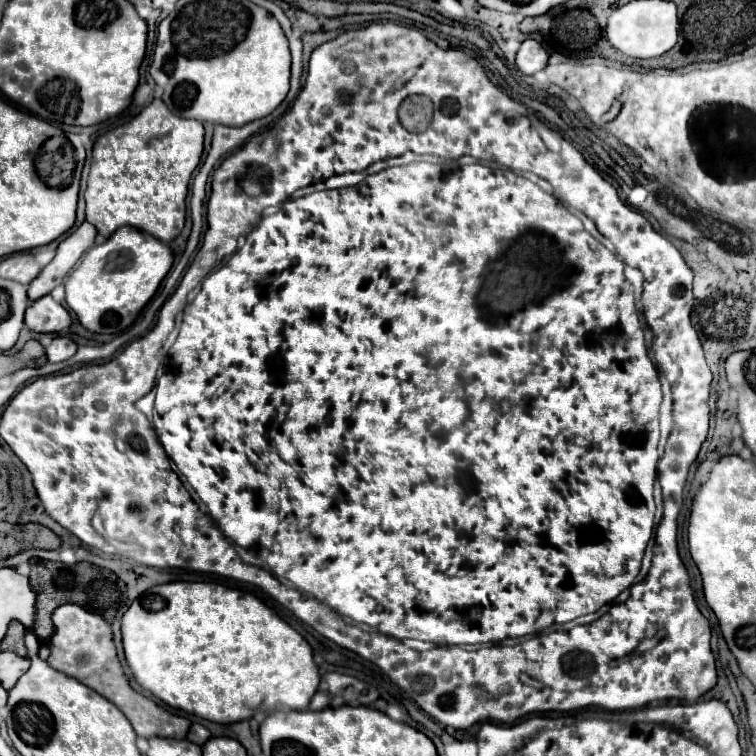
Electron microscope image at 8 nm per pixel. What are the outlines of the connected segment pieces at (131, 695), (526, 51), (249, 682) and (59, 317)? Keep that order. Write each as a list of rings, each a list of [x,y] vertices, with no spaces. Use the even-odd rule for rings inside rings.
[[[60,605],[52,613],[52,623],[54,623],[54,635],[50,637],[50,657],[48,663],[56,667],[58,671],[78,679],[86,687],[94,689],[102,697],[106,697],[110,703],[114,703],[126,719],[132,723],[134,731],[138,737],[150,739],[150,737],[176,737],[184,739],[190,727],[190,721],[186,717],[174,715],[148,697],[136,693],[130,685],[126,675],[122,673],[120,661],[116,657],[116,647],[112,641],[112,629],[100,615],[84,611],[80,605]]]
[[[526,39],[520,51],[516,53],[516,65],[524,75],[534,75],[536,71],[542,71],[546,63],[548,63],[548,53],[534,39]]]
[[[174,581],[144,591],[122,617],[122,645],[140,687],[174,709],[224,725],[250,719],[260,711],[268,713],[278,705],[306,709],[320,683],[312,647],[304,637],[258,597],[220,583]]]
[[[44,295],[30,303],[26,309],[26,327],[36,333],[60,333],[70,327],[70,313],[56,303],[50,295]]]

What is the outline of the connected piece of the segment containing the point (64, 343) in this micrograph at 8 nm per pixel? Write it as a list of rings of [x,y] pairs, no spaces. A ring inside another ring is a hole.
[[[54,337],[52,343],[46,347],[46,355],[48,355],[50,363],[60,363],[60,361],[70,359],[76,353],[76,349],[78,349],[78,345],[72,339]]]

